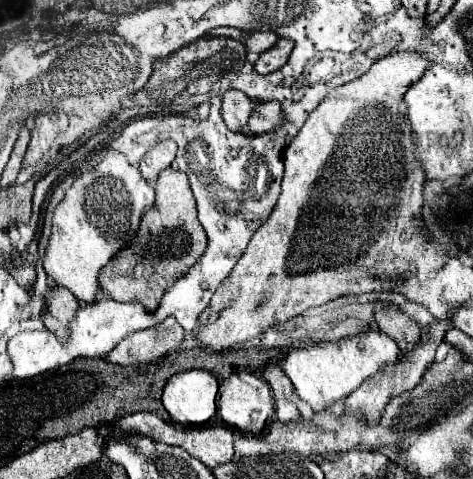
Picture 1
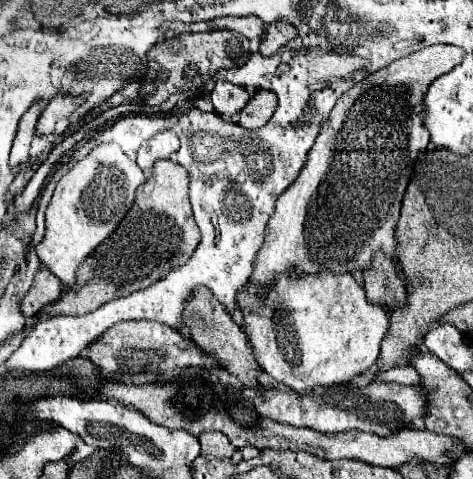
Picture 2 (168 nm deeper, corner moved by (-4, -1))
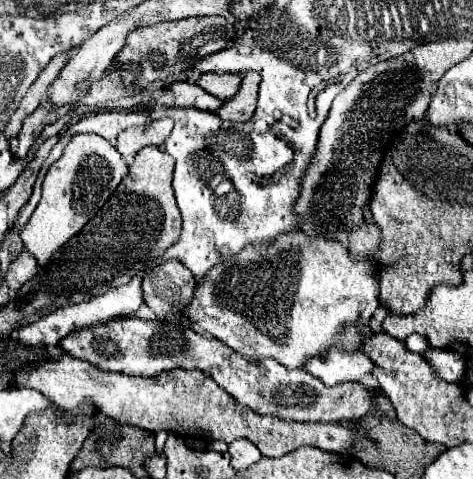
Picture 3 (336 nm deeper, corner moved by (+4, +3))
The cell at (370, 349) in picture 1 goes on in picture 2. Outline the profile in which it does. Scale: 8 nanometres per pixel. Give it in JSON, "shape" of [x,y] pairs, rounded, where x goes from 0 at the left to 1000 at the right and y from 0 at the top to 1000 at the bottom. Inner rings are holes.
{"shape":[[[592,570],[562,603],[541,587],[520,587],[520,595],[499,612],[499,633],[512,649],[516,678],[512,691],[533,724],[541,758],[588,800],[626,812],[630,820],[660,812],[660,804],[706,804],[732,800],[748,783],[770,779],[803,741],[803,716],[820,691],[820,653],[774,624],[770,599],[753,591],[740,570]]]}

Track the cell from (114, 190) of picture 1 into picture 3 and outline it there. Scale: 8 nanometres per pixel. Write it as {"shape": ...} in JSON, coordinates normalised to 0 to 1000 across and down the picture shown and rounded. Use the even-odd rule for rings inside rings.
{"shape":[[[165,278],[152,286],[135,324],[101,353],[89,382],[89,415],[68,445],[59,470],[42,482],[51,516],[93,557],[110,532],[135,516],[169,478],[220,432],[245,386],[271,365],[262,328],[220,286],[203,278]]]}

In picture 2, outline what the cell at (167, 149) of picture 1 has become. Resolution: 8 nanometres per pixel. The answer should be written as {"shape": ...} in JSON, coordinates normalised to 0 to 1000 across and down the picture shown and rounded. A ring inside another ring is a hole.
{"shape":[[[364,273],[330,278],[321,290],[300,299],[300,307],[288,319],[288,340],[313,365],[321,344],[326,344],[326,336],[359,332],[376,315],[376,307],[381,307],[381,294],[376,294],[372,278],[364,278]]]}

